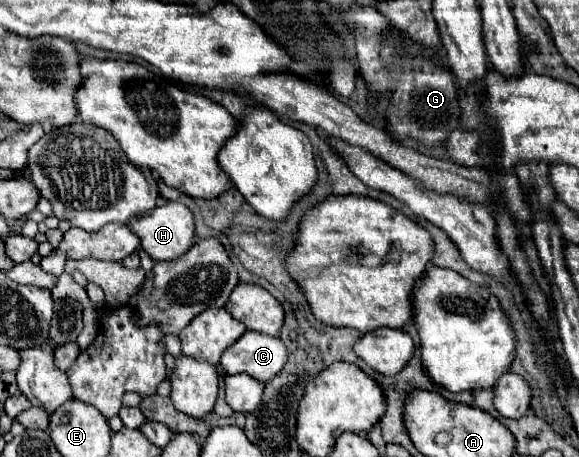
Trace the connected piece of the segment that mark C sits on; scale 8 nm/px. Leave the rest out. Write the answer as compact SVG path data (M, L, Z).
M246 332L220 358L224 374L246 372L256 380L272 380L286 364L288 350L278 336Z

